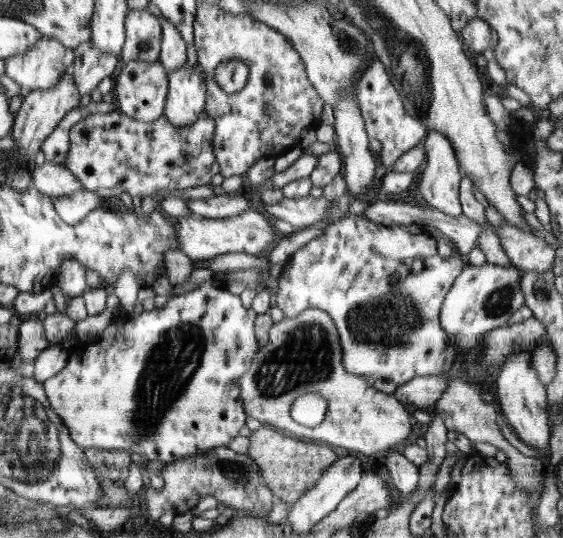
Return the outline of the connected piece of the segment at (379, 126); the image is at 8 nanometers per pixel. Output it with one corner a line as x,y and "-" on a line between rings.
378,57
373,58
369,62
369,66
365,67
365,70
360,73
357,81
355,81
354,93
364,119
368,137
381,142
381,163
386,172
393,172
393,163
403,153
413,149
421,139
425,139
425,135
429,131
426,125
421,123
421,120
407,113
401,102
401,97
393,87
392,79

